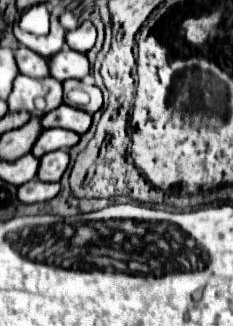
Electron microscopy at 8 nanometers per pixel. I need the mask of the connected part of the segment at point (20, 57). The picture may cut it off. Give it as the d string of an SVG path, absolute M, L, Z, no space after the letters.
M24 45L16 49L16 63L18 63L18 69L20 69L22 75L36 77L36 79L50 75L48 59L46 57L40 57L38 53L34 53L32 49L28 49Z

